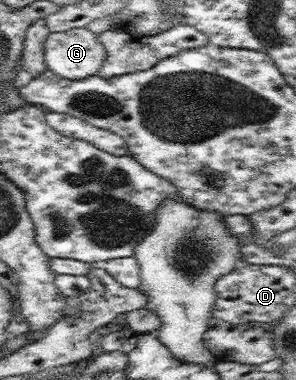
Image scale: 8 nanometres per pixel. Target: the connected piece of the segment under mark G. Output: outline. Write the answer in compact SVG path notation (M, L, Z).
M72 28L67 31L49 33L44 46L44 63L51 70L50 75L80 81L98 74L106 57L105 47L99 42L98 35L85 29Z

